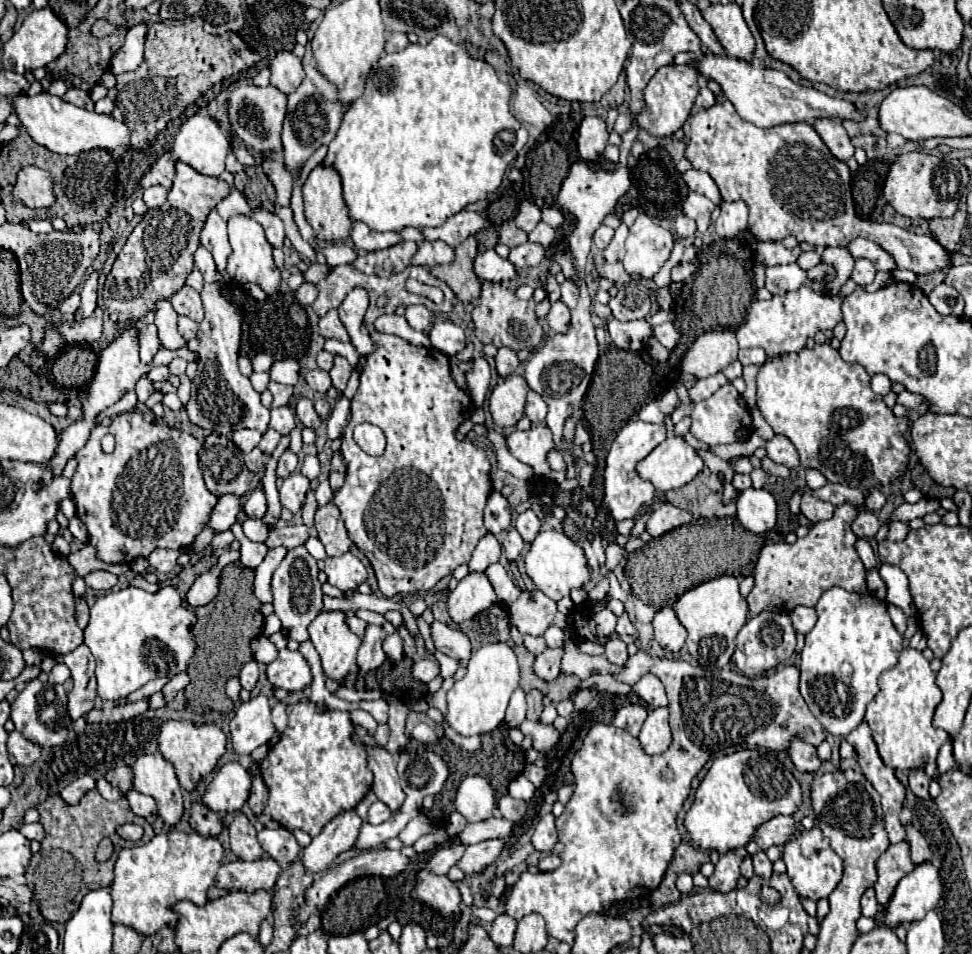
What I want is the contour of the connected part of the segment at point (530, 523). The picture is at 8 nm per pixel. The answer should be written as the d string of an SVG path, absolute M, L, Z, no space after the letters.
M525 509L517 519L515 519L515 529L521 533L521 537L531 543L533 537L539 533L539 527L541 527L541 521L539 517L531 511L531 509Z

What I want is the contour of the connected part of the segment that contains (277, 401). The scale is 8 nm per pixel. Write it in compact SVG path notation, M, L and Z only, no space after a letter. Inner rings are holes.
M271 383L271 385L269 385L269 391L273 393L273 407L287 405L287 403L289 403L289 399L293 397L293 387L287 387L287 385Z

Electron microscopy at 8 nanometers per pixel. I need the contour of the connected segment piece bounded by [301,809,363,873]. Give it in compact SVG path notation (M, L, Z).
M355 809L337 813L323 827L323 831L317 837L313 837L311 845L301 851L301 859L303 859L305 867L313 873L327 869L327 865L331 865L339 853L343 853L355 845L361 823L363 821Z

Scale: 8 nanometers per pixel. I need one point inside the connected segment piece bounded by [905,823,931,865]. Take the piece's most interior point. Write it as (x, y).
(920, 851)

